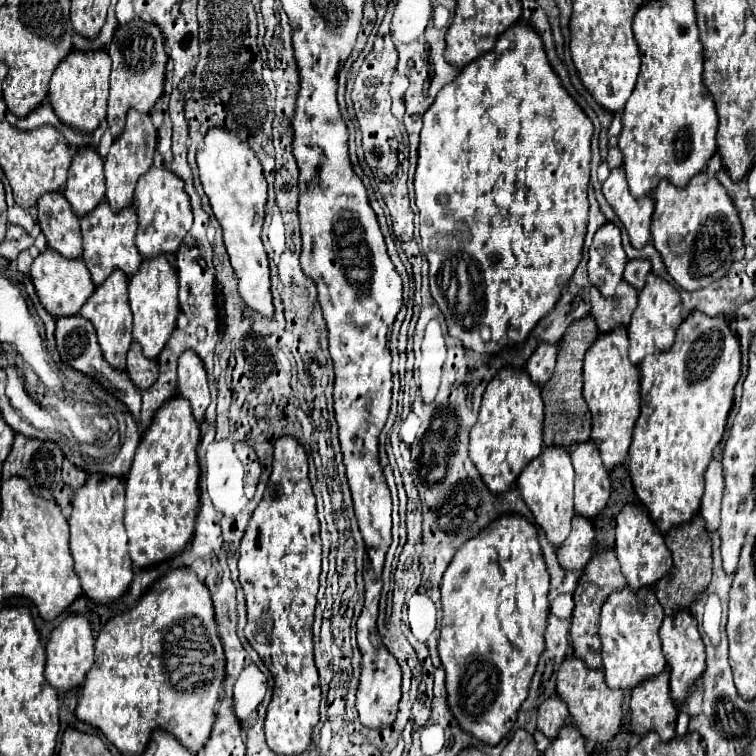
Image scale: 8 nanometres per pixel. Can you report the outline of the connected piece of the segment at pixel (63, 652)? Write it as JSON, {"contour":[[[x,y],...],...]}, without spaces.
{"contour":[[[70,615],[66,617],[50,635],[46,643],[46,667],[44,677],[46,681],[58,691],[66,693],[70,689],[76,689],[84,683],[90,667],[94,663],[94,635],[90,623],[82,615]]]}

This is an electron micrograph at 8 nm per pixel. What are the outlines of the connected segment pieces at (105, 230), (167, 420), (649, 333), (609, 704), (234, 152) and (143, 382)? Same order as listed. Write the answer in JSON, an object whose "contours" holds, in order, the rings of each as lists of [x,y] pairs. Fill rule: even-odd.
{"contours":[[[[102,201],[92,213],[80,217],[80,225],[82,225],[82,239],[84,239],[82,261],[86,263],[88,271],[92,273],[92,281],[96,287],[100,287],[114,269],[124,271],[126,277],[132,277],[138,271],[138,267],[142,263],[142,255],[138,253],[138,249],[134,245],[138,217],[132,207],[126,207],[118,213],[114,213],[114,211],[110,211],[108,203]]],[[[172,397],[144,433],[130,473],[126,475],[126,515],[124,525],[130,539],[130,557],[134,567],[146,569],[172,559],[184,551],[194,535],[194,523],[200,505],[200,467],[196,447],[200,443],[200,425],[190,413],[184,397]]],[[[650,273],[646,279],[644,289],[638,295],[638,307],[632,313],[632,321],[628,325],[628,337],[630,337],[630,361],[634,365],[640,365],[642,359],[648,353],[662,353],[668,351],[674,343],[676,337],[676,329],[680,327],[680,323],[684,321],[682,315],[682,303],[680,303],[680,295],[678,291],[664,279],[660,279],[658,275]]],[[[568,657],[558,671],[558,681],[556,681],[556,695],[568,705],[568,711],[572,715],[572,723],[576,729],[584,735],[584,739],[594,741],[594,743],[604,743],[610,741],[622,721],[622,699],[624,691],[620,689],[610,689],[604,681],[604,671],[592,671],[584,665],[584,661],[576,657]]],[[[224,125],[210,127],[202,147],[196,155],[200,181],[204,185],[204,193],[210,199],[214,215],[222,225],[224,245],[232,263],[232,269],[238,277],[238,291],[248,307],[258,311],[264,317],[274,315],[272,293],[270,293],[270,269],[266,249],[260,239],[264,209],[266,209],[266,179],[262,165],[250,145],[242,141],[236,133],[228,131]]],[[[134,341],[130,351],[128,351],[128,365],[126,365],[126,373],[132,379],[132,383],[144,391],[150,389],[150,385],[158,379],[158,363],[154,359],[148,359],[142,355],[140,345]]]]}

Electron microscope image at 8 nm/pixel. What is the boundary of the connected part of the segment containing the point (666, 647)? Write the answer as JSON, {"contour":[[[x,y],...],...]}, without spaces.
{"contour":[[[678,611],[676,615],[666,617],[660,627],[660,639],[662,639],[662,653],[670,667],[670,697],[674,703],[680,703],[706,667],[704,643],[696,619],[690,615],[690,611]]]}

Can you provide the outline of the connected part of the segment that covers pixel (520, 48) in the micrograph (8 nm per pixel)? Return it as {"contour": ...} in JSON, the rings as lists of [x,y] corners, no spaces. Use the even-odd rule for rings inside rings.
{"contour":[[[512,25],[496,43],[494,51],[478,57],[470,65],[466,65],[460,75],[440,91],[432,107],[424,113],[424,125],[420,131],[420,147],[418,147],[418,167],[414,175],[416,187],[416,205],[420,211],[420,237],[422,251],[430,263],[430,293],[438,303],[448,333],[456,337],[462,347],[476,355],[496,355],[502,349],[522,345],[540,319],[554,311],[558,299],[566,291],[570,277],[574,275],[580,259],[588,225],[588,181],[590,181],[590,139],[592,139],[592,123],[584,115],[584,111],[576,105],[576,101],[566,93],[558,75],[552,71],[540,35],[536,31],[528,31],[528,27]],[[488,329],[490,335],[482,335]]]}

